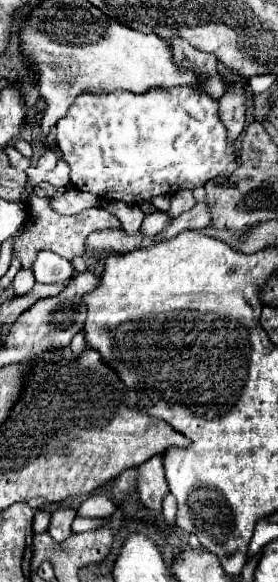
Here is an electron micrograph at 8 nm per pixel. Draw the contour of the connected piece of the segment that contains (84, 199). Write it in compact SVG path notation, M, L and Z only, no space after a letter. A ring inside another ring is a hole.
M69 189L61 197L51 197L51 205L61 215L77 215L89 207L99 207L101 201L95 195L89 195L77 189Z

